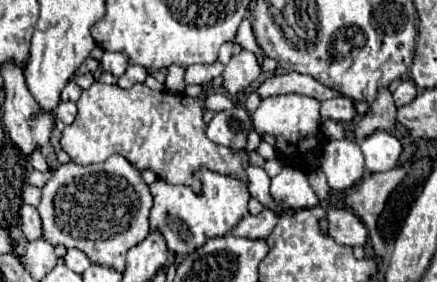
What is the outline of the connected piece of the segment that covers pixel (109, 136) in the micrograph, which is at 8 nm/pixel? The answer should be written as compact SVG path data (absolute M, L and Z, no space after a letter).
M93 82L91 88L83 90L77 108L75 122L61 132L61 148L81 166L105 162L111 154L121 154L137 170L151 168L159 178L171 184L191 186L195 192L201 188L199 180L193 178L193 172L199 166L239 180L245 176L243 168L249 164L247 152L233 152L205 136L207 124L203 122L201 98L155 92L145 84L135 84L133 88L123 90L119 86Z

